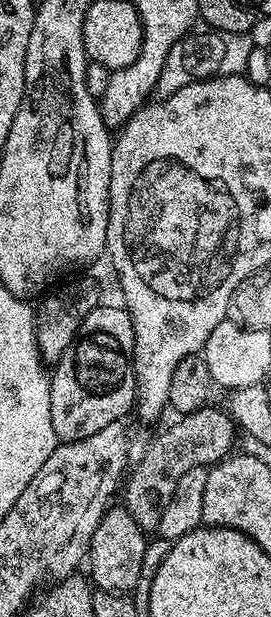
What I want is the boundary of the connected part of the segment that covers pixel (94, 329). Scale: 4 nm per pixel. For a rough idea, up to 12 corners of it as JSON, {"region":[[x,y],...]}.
{"region":[[126,307],[93,309],[50,373],[60,441],[136,407]]}

